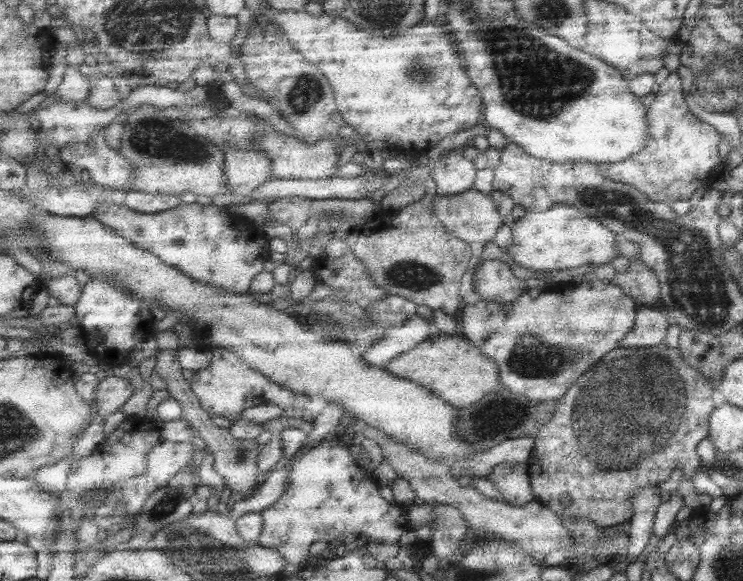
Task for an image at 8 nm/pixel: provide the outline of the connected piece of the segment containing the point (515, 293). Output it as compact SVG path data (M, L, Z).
M498 259L483 260L472 275L474 293L480 299L499 304L510 304L527 292L526 281L518 279L508 263Z

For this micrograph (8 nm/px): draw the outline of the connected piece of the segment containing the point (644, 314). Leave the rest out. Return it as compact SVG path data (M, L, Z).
M638 307L635 323L619 346L630 349L662 345L671 323L670 318L659 308Z

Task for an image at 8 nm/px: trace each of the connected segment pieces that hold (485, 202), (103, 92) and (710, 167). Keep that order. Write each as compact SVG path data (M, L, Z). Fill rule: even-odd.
M473 189L455 196L436 194L436 199L433 200L432 206L435 211L434 216L442 222L442 226L446 228L446 231L452 232L462 242L470 245L473 242L482 245L490 243L503 224L502 215L499 214L491 196Z
M85 62L80 69L86 76L90 76L93 82L91 97L86 100L86 103L90 103L92 106L102 110L118 106L118 102L122 98L120 98L120 92L116 90L114 80L108 78L108 76L104 76L106 68L101 65L90 66Z
M677 72L670 73L668 78L658 88L654 101L647 108L647 143L638 154L626 158L626 161L614 164L602 164L599 166L601 176L632 186L641 194L644 194L651 202L664 202L670 206L676 201L688 201L700 183L714 184L725 170L723 161L720 158L718 145L722 137L716 129L690 112L685 101L684 90Z

